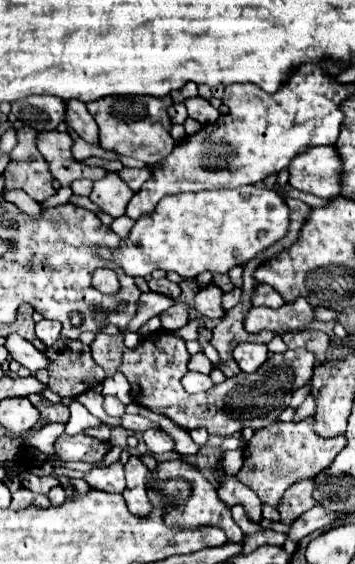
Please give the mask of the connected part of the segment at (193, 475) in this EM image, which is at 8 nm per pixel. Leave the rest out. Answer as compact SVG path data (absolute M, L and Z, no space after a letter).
M178 458L178 460L168 460L168 462L160 462L158 464L158 472L154 474L156 478L162 478L162 480L168 480L168 478L186 478L194 492L192 496L182 504L182 506L174 506L174 508L168 508L166 512L166 520L168 524L180 524L180 526L186 526L186 528L198 528L198 526L204 526L204 524L214 524L214 526L220 526L226 536L228 536L228 542L240 542L244 538L242 530L238 528L238 524L232 520L230 516L230 508L228 504L224 504L216 492L216 488L204 478L204 474L190 462L186 462L184 458Z

